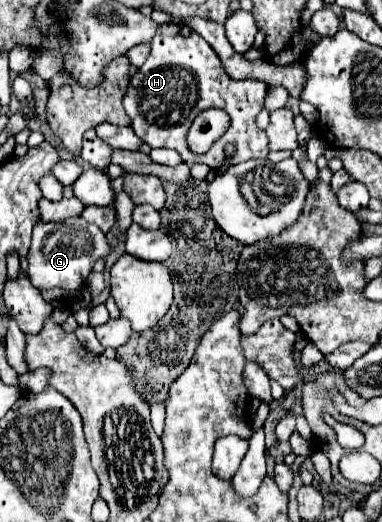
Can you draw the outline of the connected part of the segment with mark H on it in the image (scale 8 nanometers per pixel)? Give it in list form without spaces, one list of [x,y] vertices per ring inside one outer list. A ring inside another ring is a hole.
[[[164,23],[156,37],[152,39],[152,51],[146,59],[146,63],[130,77],[130,85],[124,93],[122,105],[126,115],[132,121],[132,129],[136,131],[138,137],[142,137],[144,143],[148,143],[150,147],[168,147],[168,149],[176,149],[178,153],[184,155],[184,163],[194,165],[194,163],[206,163],[212,169],[216,169],[224,157],[226,157],[226,145],[236,145],[232,163],[242,163],[248,161],[252,157],[258,159],[266,159],[268,155],[268,143],[266,143],[266,133],[262,129],[256,127],[254,119],[260,113],[260,109],[264,107],[264,97],[266,97],[268,85],[262,81],[232,81],[226,71],[222,71],[222,63],[218,59],[218,55],[214,53],[214,49],[202,39],[198,37],[188,25],[176,25],[176,23]],[[206,109],[224,109],[230,117],[230,127],[228,131],[210,147],[210,151],[196,155],[190,151],[186,141],[187,133],[190,131],[192,121],[196,119],[196,115],[200,115]]]

